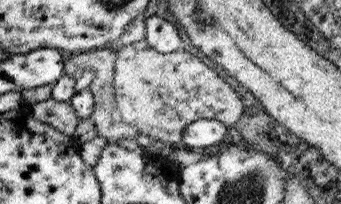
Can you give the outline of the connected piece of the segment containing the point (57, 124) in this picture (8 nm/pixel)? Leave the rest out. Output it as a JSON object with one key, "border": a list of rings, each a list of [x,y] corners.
{"border":[[[51,97],[30,105],[30,112],[38,121],[66,135],[71,135],[77,124],[78,116],[71,105],[68,102],[53,100]]]}

